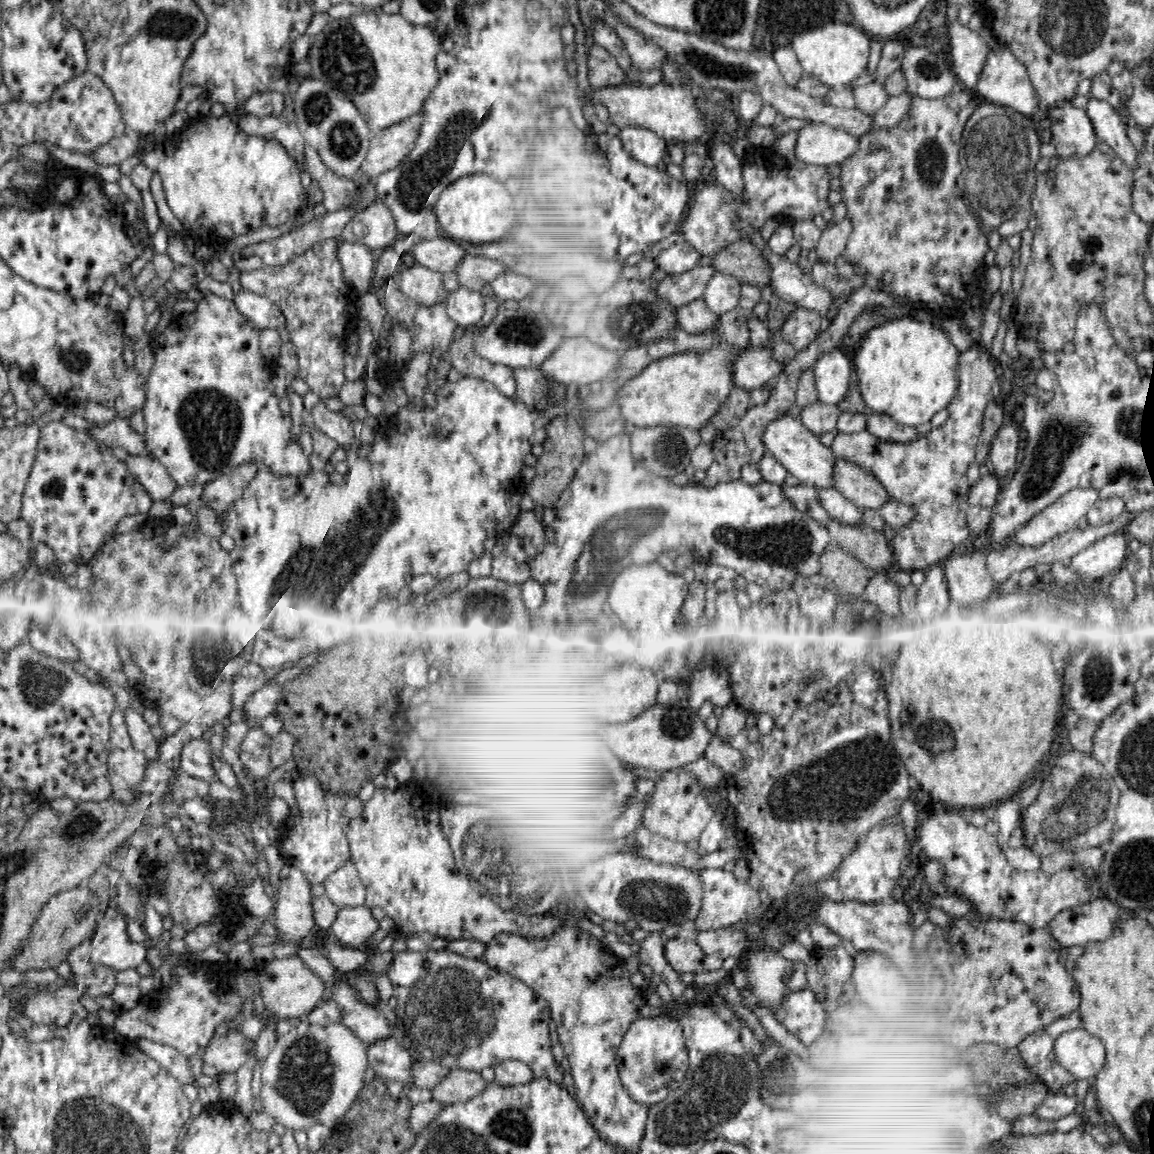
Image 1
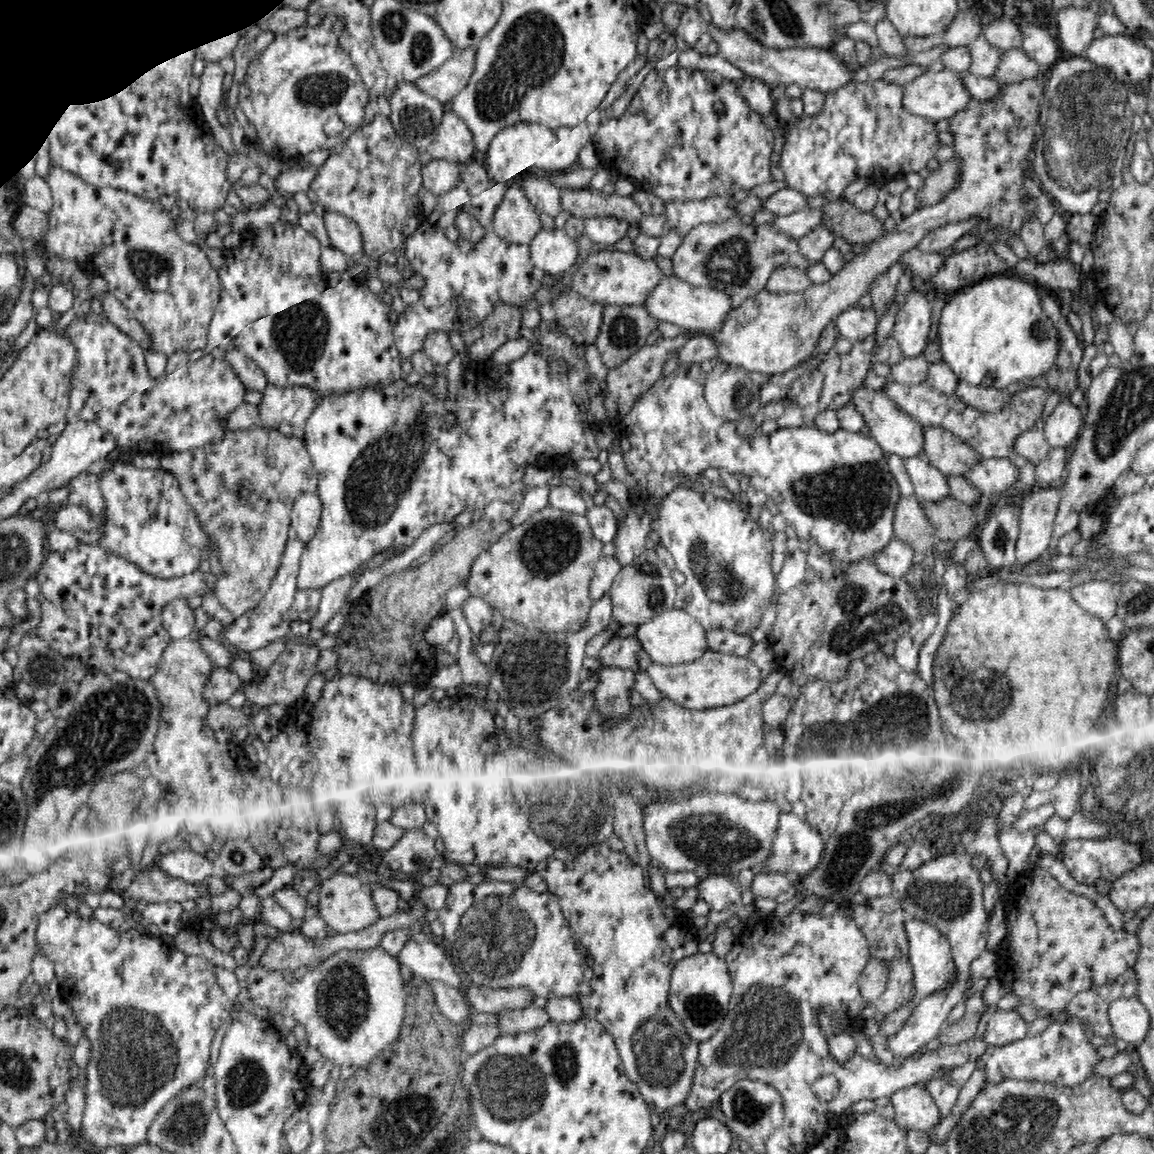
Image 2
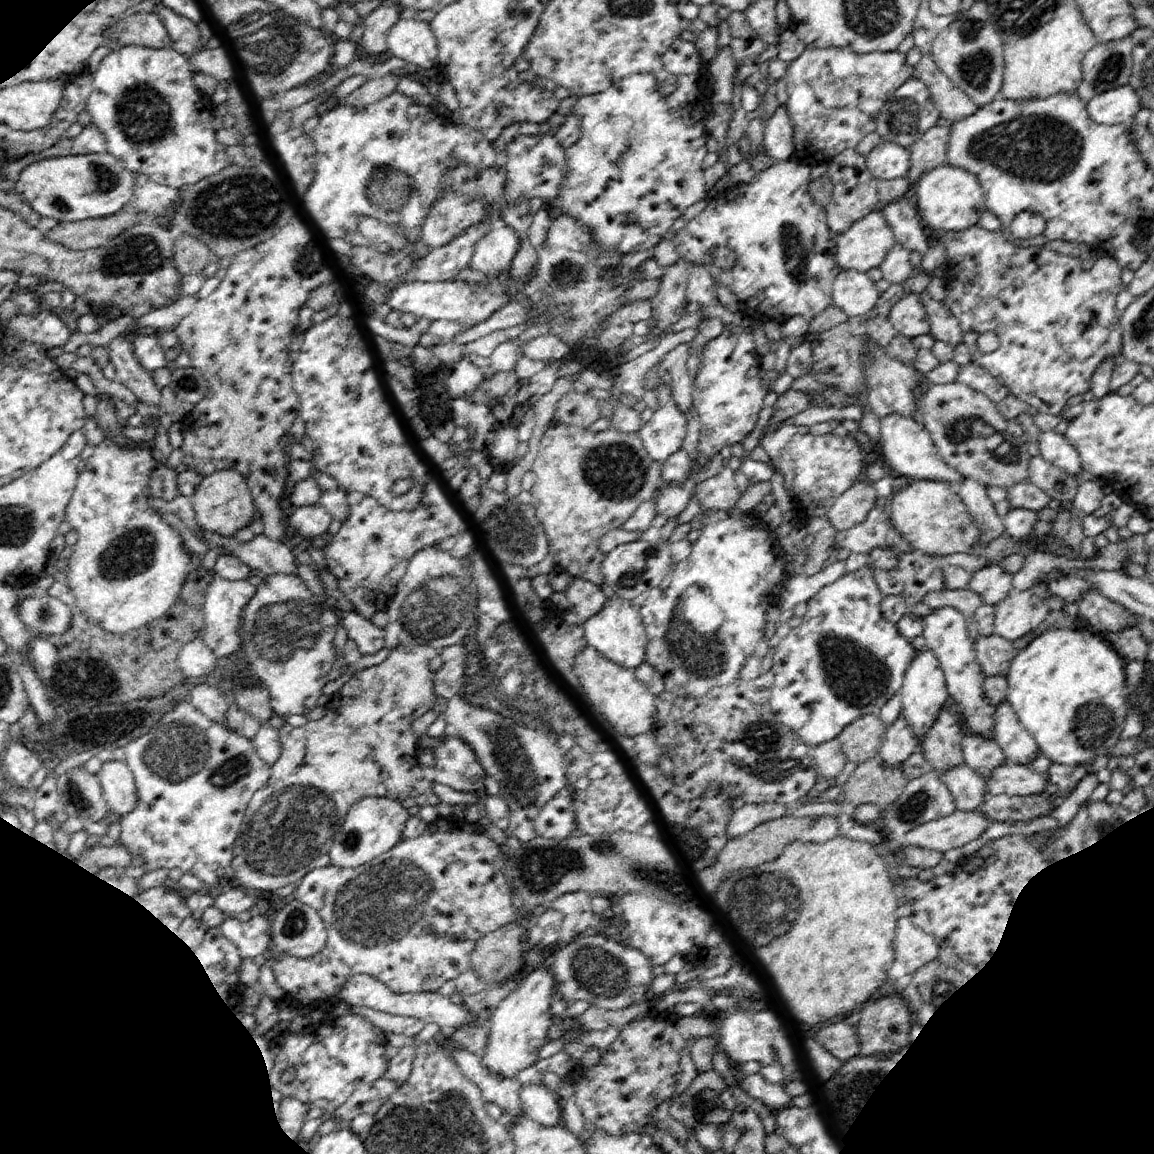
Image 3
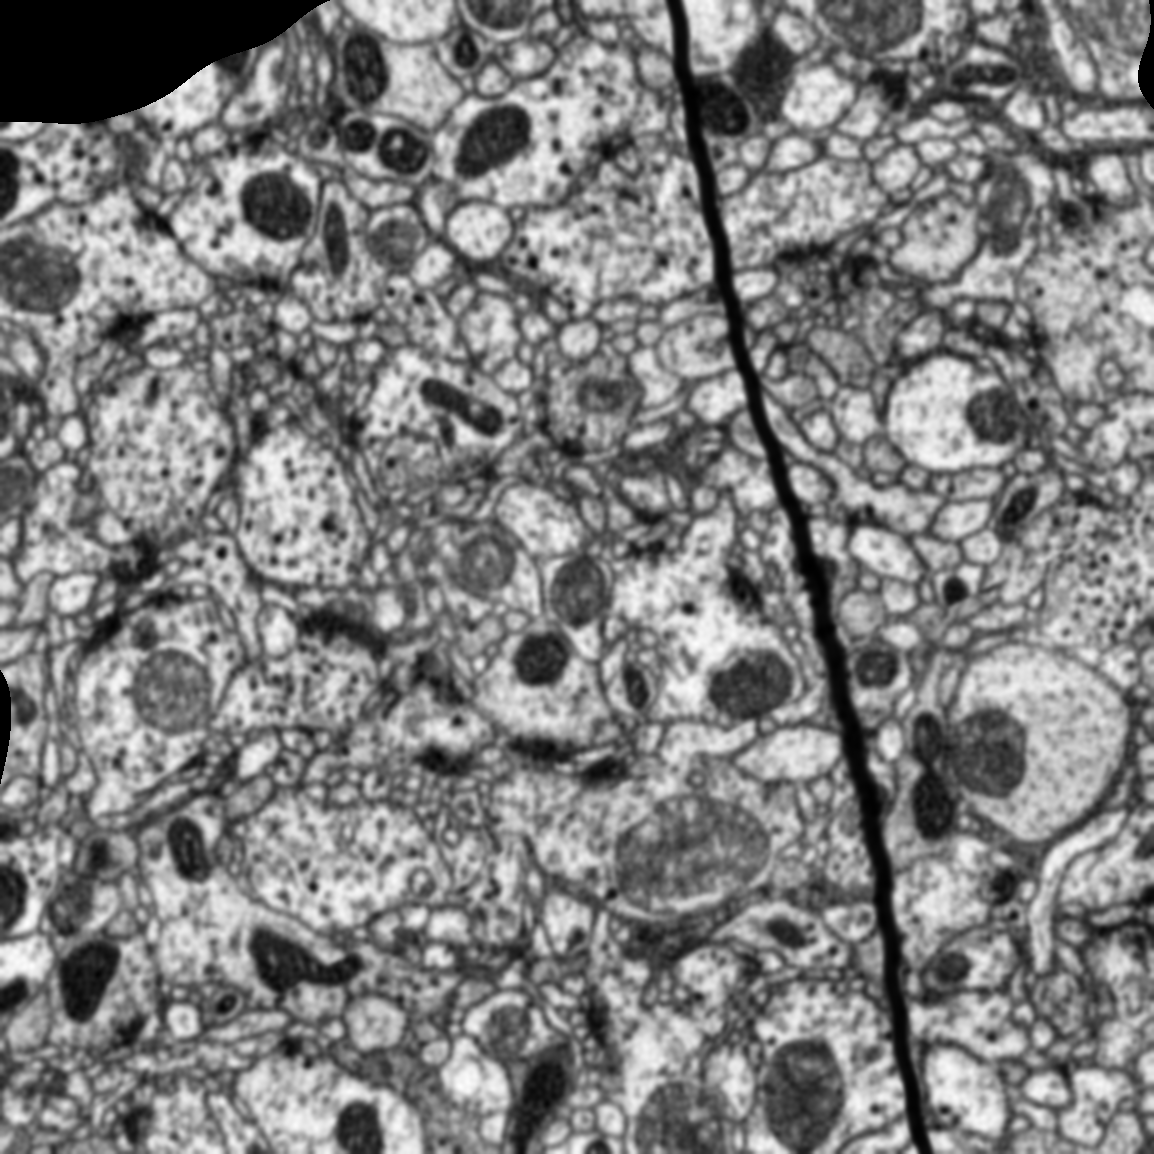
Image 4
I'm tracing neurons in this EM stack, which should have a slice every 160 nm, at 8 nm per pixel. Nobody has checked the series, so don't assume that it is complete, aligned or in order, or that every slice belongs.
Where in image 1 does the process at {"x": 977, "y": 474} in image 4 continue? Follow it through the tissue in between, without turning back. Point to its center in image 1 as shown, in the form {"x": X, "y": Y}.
{"x": 884, "y": 427}

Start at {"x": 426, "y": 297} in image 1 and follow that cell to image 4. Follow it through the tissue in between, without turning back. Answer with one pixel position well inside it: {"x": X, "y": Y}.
{"x": 491, "y": 327}

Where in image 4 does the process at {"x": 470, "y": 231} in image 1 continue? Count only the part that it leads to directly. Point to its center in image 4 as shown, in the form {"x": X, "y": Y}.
{"x": 481, "y": 231}

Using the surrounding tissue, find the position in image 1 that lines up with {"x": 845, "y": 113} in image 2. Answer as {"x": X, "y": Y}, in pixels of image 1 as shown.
{"x": 759, "y": 163}

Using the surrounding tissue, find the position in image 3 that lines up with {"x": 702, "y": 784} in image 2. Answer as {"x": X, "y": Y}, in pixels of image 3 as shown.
{"x": 536, "y": 696}

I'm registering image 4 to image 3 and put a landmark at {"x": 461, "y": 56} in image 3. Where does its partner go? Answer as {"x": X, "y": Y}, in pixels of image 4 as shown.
{"x": 94, "y": 562}

